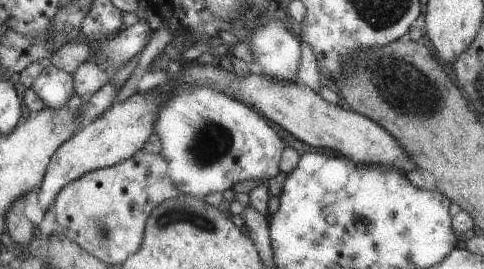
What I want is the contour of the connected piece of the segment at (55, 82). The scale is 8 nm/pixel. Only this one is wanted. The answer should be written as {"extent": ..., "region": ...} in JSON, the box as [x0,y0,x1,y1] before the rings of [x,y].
{"extent":[31,64,74,109],"region":[[[51,64],[39,71],[33,79],[31,89],[41,99],[45,108],[57,109],[74,94],[71,74],[65,73]]]}

